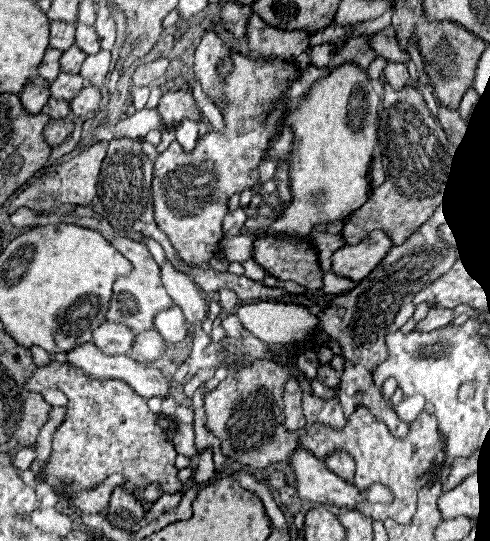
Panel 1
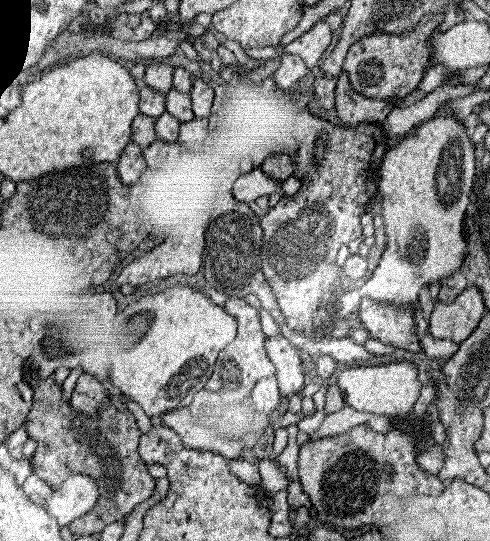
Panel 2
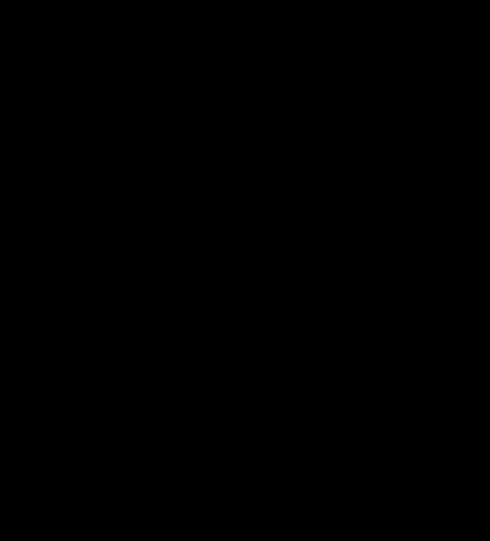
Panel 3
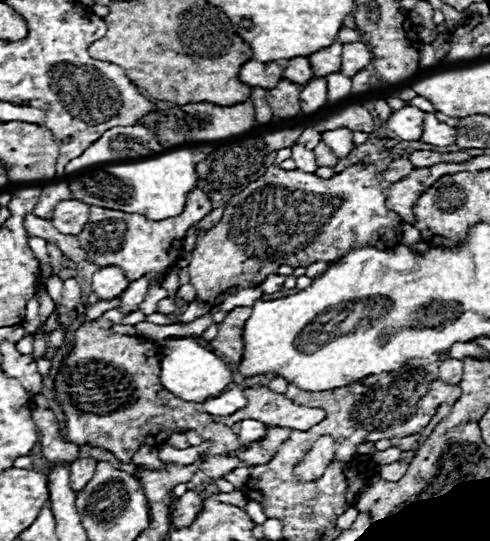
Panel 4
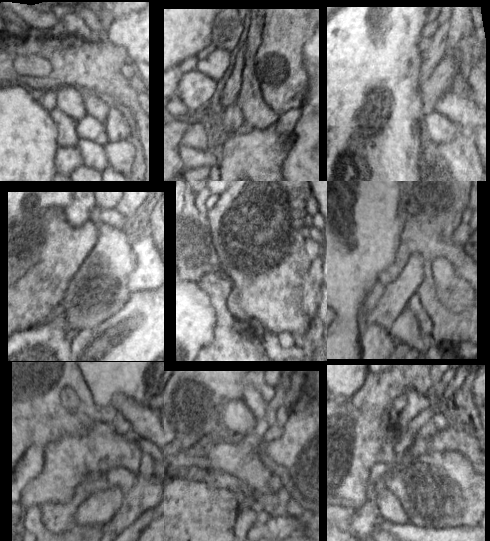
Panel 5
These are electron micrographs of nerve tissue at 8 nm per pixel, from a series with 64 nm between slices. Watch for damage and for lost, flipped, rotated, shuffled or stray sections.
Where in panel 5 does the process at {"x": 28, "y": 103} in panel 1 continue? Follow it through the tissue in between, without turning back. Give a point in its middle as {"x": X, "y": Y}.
{"x": 85, "y": 200}

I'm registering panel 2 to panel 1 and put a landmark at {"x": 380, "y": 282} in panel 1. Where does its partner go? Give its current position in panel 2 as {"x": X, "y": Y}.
{"x": 472, "y": 350}

